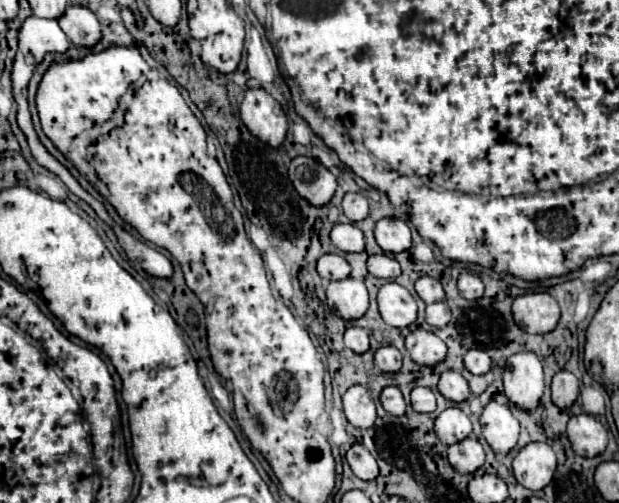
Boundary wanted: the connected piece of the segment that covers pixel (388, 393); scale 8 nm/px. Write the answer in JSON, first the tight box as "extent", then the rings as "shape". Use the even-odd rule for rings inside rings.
{"extent":[380,386,406,416],"shape":[[[386,386],[380,394],[380,402],[382,402],[384,410],[392,416],[402,416],[406,410],[406,402],[404,402],[404,396],[398,386]]]}

